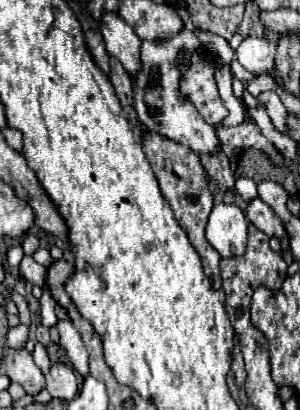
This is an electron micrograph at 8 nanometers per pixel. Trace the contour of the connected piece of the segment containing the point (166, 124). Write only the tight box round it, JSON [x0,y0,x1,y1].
[134,30,220,156]

